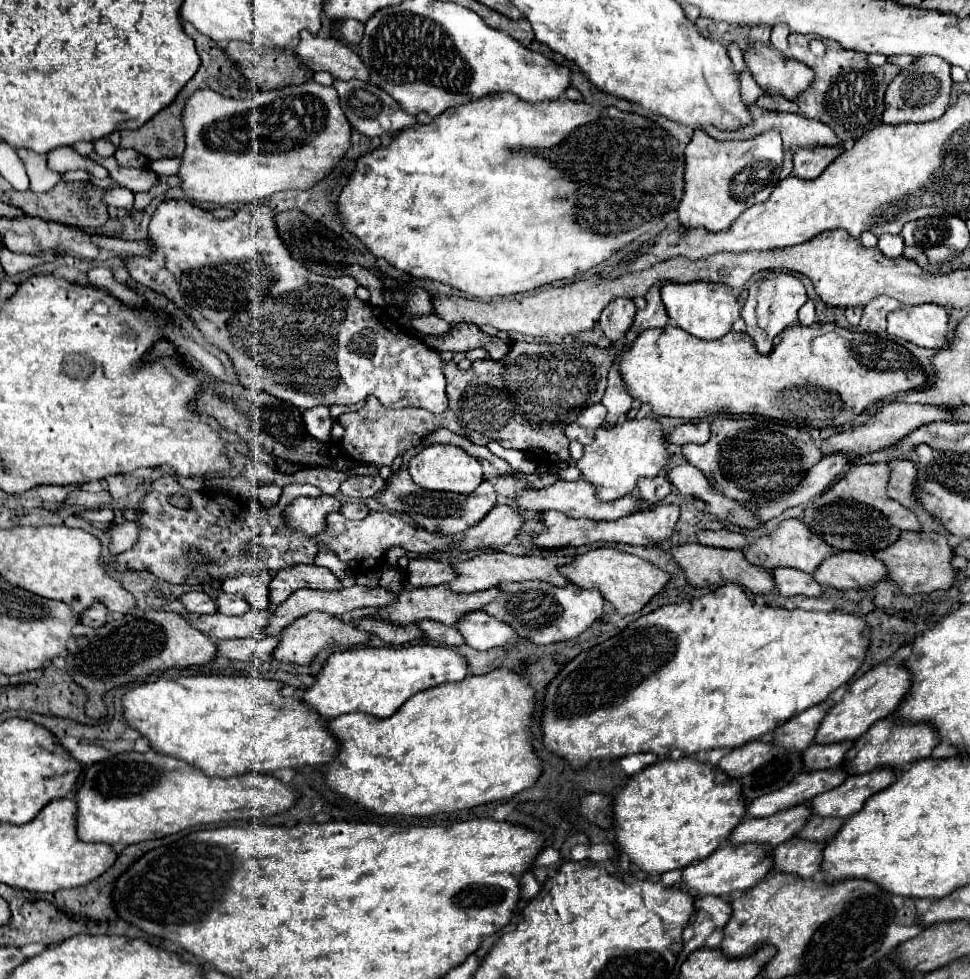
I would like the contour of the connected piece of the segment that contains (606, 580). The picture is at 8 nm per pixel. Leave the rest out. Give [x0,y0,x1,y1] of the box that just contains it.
[558,547,668,615]

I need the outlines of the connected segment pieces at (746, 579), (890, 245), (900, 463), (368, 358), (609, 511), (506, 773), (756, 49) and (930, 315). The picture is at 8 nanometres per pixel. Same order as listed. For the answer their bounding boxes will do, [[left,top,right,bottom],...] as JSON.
[[672,543,774,593],[878,235,904,257],[888,459,920,509],[124,200,448,413],[516,479,638,519],[324,667,542,817],[744,43,812,99],[886,303,948,349]]

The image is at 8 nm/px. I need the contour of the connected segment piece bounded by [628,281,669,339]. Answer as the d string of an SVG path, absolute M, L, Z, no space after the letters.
M658 281L658 283L644 295L646 301L648 301L648 305L646 305L646 309L642 309L642 311L636 313L636 319L634 319L634 325L630 327L628 339L632 339L632 337L638 335L636 329L666 327L669 317L662 303L662 299L660 299L660 287L662 287L664 283L666 283L666 281Z

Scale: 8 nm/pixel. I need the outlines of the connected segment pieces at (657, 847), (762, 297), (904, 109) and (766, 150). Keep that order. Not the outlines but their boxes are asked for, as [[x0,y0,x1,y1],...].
[[614,757,746,875],[740,273,808,355],[882,55,950,123],[678,129,782,233]]

